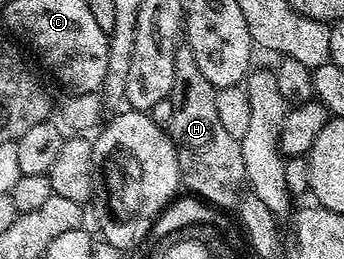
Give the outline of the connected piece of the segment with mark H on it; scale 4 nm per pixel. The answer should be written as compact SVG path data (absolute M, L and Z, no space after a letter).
M179 44L176 55L176 67L172 67L172 91L168 100L172 103L172 119L168 126L168 132L172 143L176 147L176 163L178 175L183 190L189 191L195 197L201 197L208 205L216 209L230 211L239 204L246 185L246 172L244 171L244 155L242 143L232 139L224 126L220 124L220 118L216 111L216 95L218 90L208 79L204 79L204 71L196 67L196 55L192 55L192 47L188 44Z

